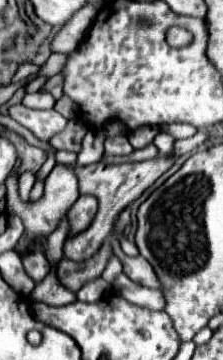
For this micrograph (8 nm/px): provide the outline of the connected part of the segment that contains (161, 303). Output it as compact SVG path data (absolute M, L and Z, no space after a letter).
M124 273L116 279L114 289L124 299L128 299L128 301L140 305L140 307L146 307L146 309L152 309L152 311L164 311L164 307L166 307L166 299L164 299L164 295L162 295L160 289L142 287L142 285L130 281Z

